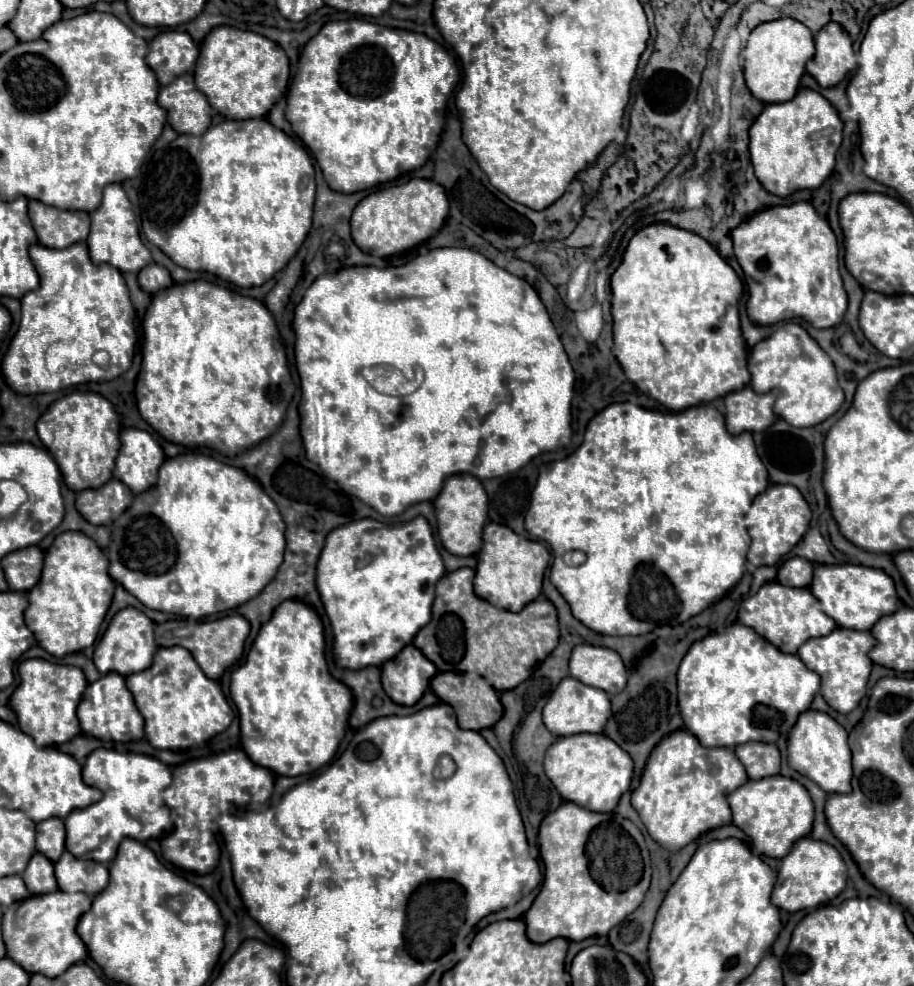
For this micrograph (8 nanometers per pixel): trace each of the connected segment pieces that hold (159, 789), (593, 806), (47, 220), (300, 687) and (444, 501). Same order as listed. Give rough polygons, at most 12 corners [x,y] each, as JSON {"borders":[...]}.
{"borders":[[[95,749],[83,779],[103,799],[65,819],[65,849],[113,861],[121,839],[173,831],[171,771]],[[569,735],[545,753],[565,801],[609,813],[633,761],[607,735]],[[29,201],[39,243],[69,247],[89,235],[85,211]],[[283,601],[231,673],[243,751],[275,775],[335,757],[353,707],[319,615]],[[453,475],[433,501],[453,555],[475,555],[487,495],[473,475]]]}

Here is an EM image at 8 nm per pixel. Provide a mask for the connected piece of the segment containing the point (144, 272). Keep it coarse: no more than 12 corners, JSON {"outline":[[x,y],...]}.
{"outline":[[157,263],[143,267],[139,287],[151,295],[173,285],[169,271]]}

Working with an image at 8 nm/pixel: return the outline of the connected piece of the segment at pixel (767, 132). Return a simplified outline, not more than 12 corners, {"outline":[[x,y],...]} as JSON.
{"outline":[[813,89],[749,129],[755,177],[787,197],[833,171],[843,123]]}

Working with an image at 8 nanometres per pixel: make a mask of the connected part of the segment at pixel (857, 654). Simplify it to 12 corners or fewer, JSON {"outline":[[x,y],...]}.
{"outline":[[837,627],[809,639],[801,661],[839,713],[867,693],[873,635]]}

